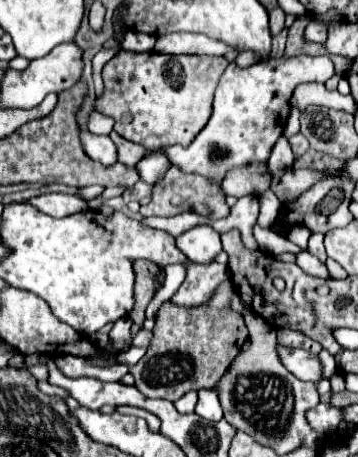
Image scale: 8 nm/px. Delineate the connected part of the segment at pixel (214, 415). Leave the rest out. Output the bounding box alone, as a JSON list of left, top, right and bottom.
[195,388,223,422]

